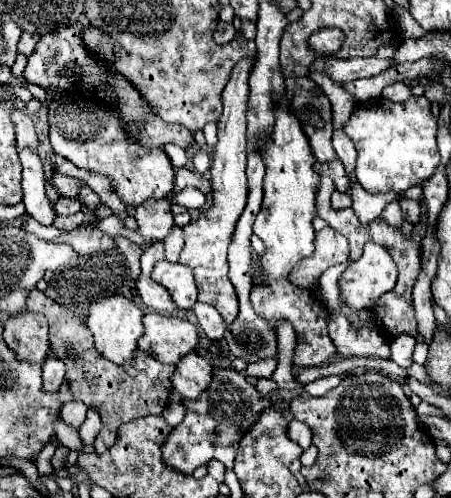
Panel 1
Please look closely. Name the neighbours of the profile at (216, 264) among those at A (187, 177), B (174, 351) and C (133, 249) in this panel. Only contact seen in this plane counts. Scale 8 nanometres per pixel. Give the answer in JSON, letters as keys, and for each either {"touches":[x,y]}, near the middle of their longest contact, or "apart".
{"A":{"touches":[210,182]},"B":"apart","C":"apart"}

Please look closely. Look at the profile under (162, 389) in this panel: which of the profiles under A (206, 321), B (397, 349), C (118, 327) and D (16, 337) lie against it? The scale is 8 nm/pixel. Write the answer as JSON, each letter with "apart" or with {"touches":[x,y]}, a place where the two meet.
{"A":"apart","B":"apart","C":{"touches":[102,354]},"D":{"touches":[47,325]}}

